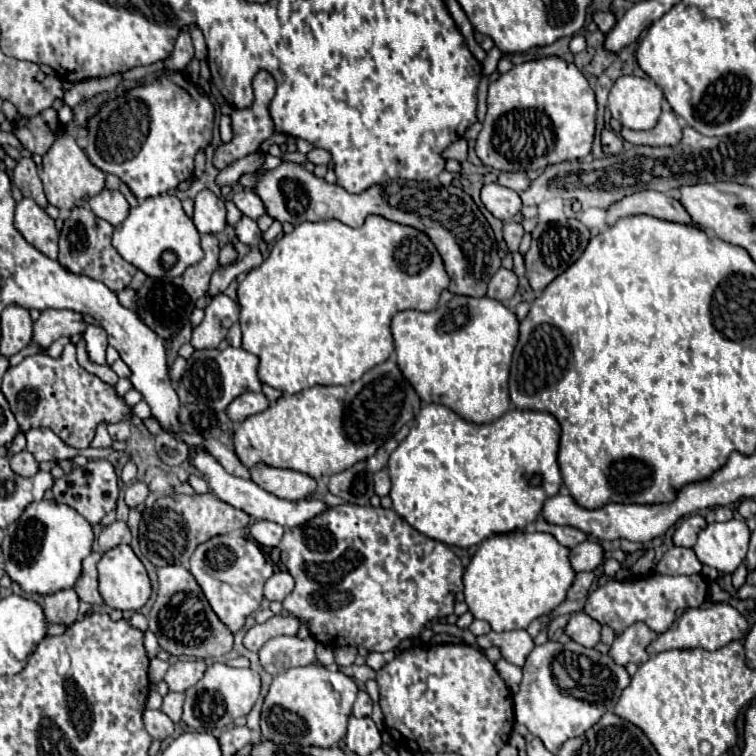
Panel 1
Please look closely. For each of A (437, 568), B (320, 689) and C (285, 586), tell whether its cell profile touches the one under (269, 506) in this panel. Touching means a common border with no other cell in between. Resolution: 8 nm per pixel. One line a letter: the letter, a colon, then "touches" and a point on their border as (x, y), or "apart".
A: touches (307, 520)
B: apart
C: apart

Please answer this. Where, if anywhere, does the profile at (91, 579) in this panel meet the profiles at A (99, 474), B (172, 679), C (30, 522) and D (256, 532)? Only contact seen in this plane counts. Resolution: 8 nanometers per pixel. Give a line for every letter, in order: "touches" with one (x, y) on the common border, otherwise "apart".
A: apart
B: apart
C: touches (81, 568)
D: apart

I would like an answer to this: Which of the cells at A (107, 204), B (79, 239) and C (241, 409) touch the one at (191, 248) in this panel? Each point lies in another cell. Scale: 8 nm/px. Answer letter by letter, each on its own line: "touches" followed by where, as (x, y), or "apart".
A: touches (124, 219)
B: touches (119, 253)
C: apart

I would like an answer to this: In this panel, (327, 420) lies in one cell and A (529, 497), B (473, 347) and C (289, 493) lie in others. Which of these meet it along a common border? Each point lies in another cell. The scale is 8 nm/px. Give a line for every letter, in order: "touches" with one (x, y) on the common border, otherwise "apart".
A: touches (415, 416)
B: touches (407, 380)
C: touches (284, 468)

